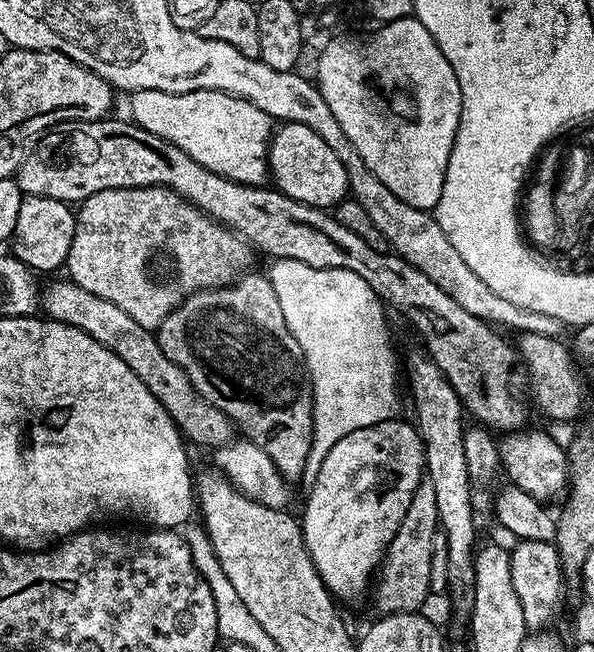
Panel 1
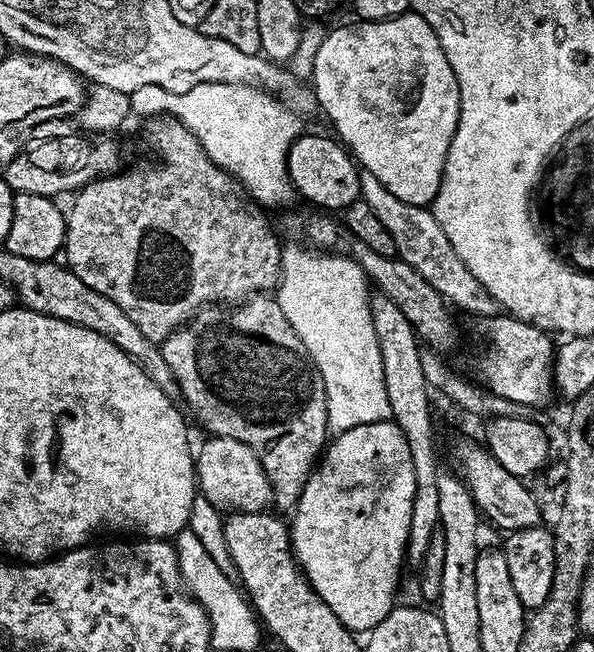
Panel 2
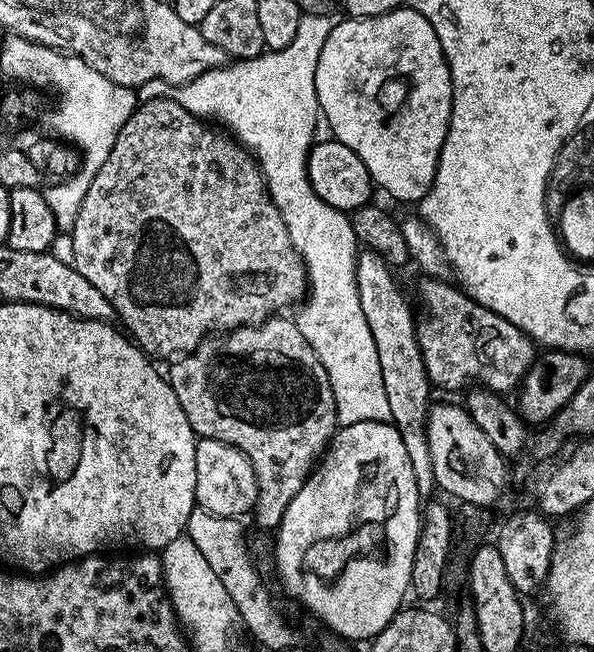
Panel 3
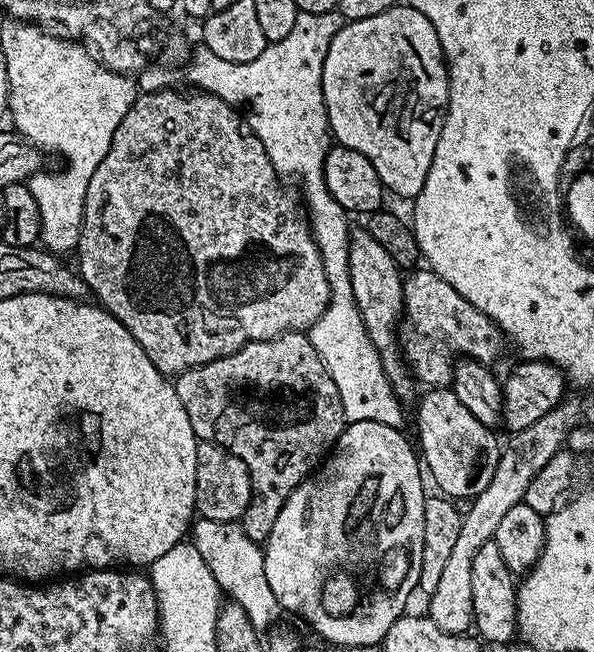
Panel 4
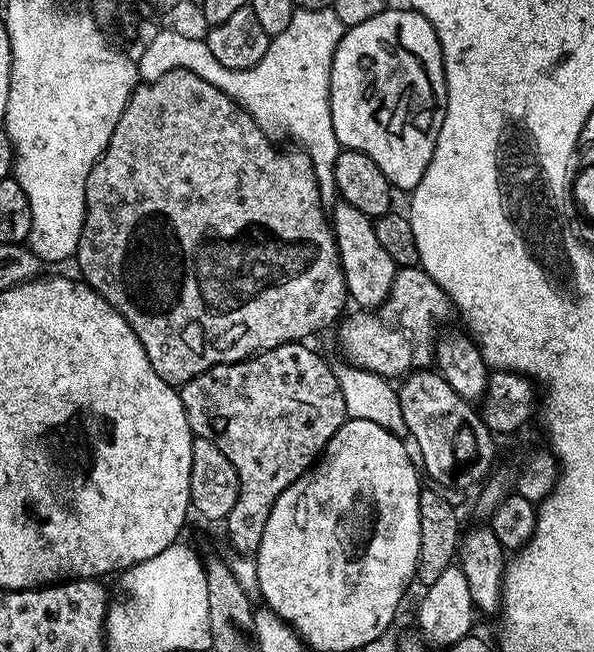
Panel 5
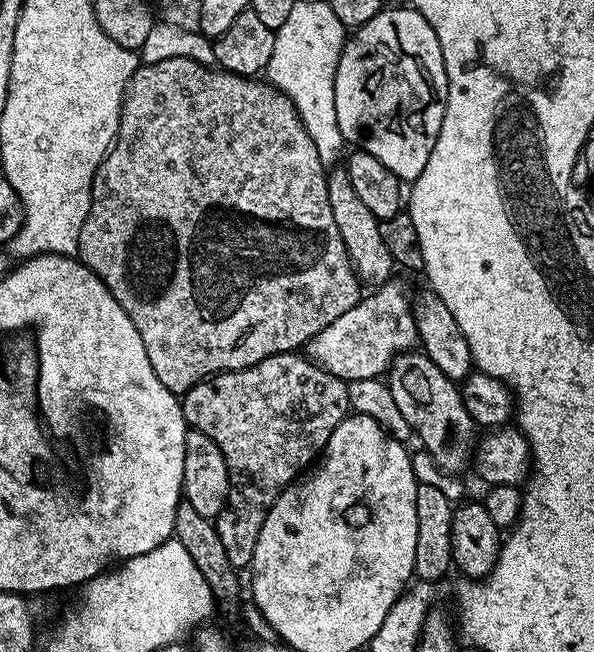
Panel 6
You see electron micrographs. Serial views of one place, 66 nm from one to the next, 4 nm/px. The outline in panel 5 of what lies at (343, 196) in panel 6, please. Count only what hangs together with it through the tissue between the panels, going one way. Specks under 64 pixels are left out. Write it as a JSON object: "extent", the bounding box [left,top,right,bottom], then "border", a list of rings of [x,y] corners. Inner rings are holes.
{"extent":[330,202,396,310],"border":[[[345,202],[337,205],[336,209],[331,209],[330,223],[351,303],[356,303],[355,307],[360,310],[375,310],[388,299],[396,277],[396,263],[379,244],[378,234],[374,234],[373,217],[362,214],[358,206]]]}

